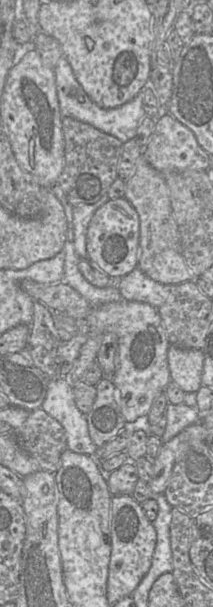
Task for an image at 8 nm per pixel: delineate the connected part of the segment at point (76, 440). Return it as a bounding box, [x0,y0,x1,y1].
[41,378,98,456]

